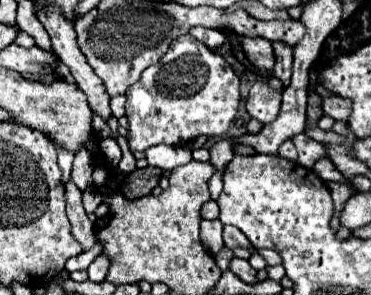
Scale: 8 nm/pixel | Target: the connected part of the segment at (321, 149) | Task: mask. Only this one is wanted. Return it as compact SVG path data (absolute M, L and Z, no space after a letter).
M297 134L293 138L293 142L295 142L295 148L299 152L299 164L305 168L313 168L319 158L329 158L327 146L323 142L309 138L307 134Z

